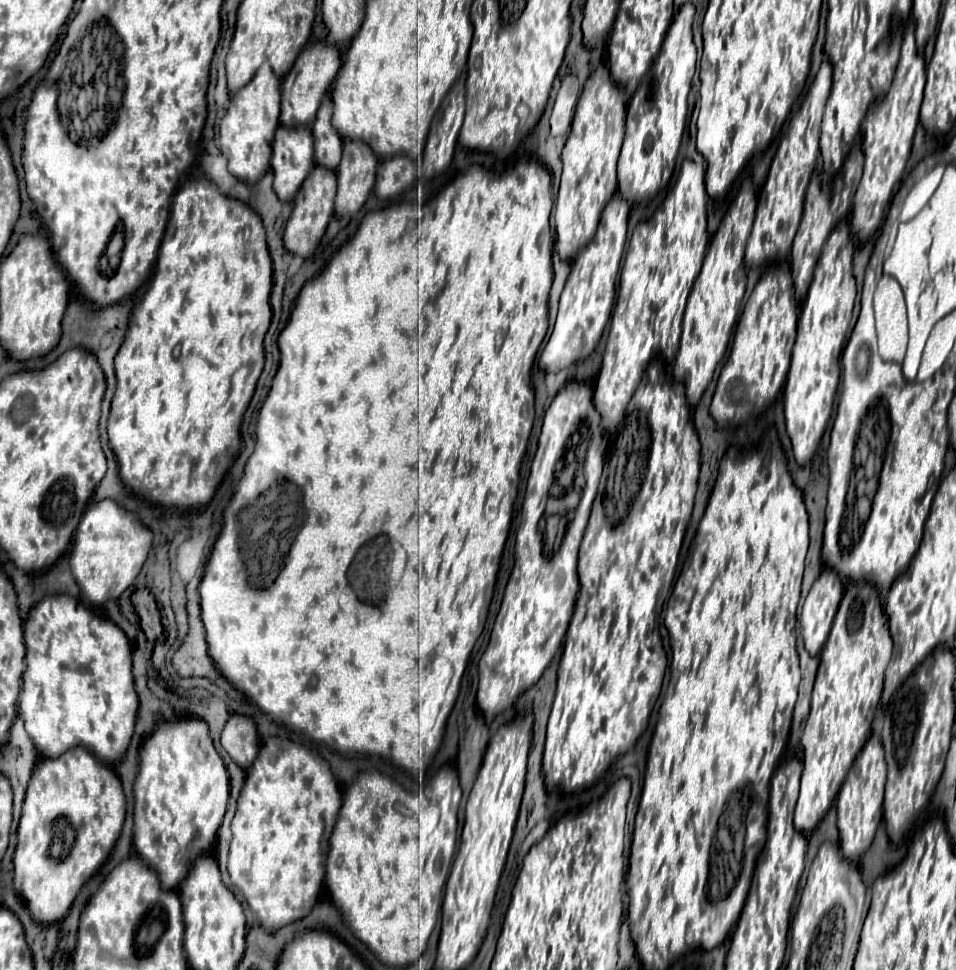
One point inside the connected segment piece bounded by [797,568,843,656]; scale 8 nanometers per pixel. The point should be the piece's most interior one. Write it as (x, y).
(821, 603)

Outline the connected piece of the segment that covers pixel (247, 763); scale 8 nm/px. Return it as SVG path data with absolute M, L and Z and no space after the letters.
M243 714L229 716L221 734L221 744L243 770L251 768L259 750L259 742L261 740L257 734L257 726L251 716Z

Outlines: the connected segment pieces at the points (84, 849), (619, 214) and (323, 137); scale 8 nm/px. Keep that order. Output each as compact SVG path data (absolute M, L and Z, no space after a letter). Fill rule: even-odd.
M77 746L77 748L61 754L61 758L41 758L37 762L33 776L29 780L29 786L27 786L27 796L23 802L21 822L19 822L19 830L17 830L17 850L13 856L15 890L25 900L35 922L53 924L67 914L67 910L73 904L81 886L107 860L115 840L121 834L123 822L125 822L125 796L123 796L121 780L111 766L93 758L93 754L89 754L89 750ZM61 818L65 818L73 828L77 828L77 836L71 846L71 852L63 860L53 858L49 852L51 844L53 844L53 824Z
M613 194L611 200L605 204L599 226L591 242L571 260L571 272L567 284L563 288L559 300L557 322L553 334L541 352L541 368L543 370L561 370L571 366L575 360L587 358L593 348L597 346L601 332L611 316L613 302L615 302L615 280L625 248L627 238L627 218L629 218L631 204L621 198L621 194Z
M327 94L319 106L319 112L315 116L311 130L315 140L315 162L329 170L335 170L341 160L343 138L333 128L331 118L333 118L333 102L331 102L331 96Z

